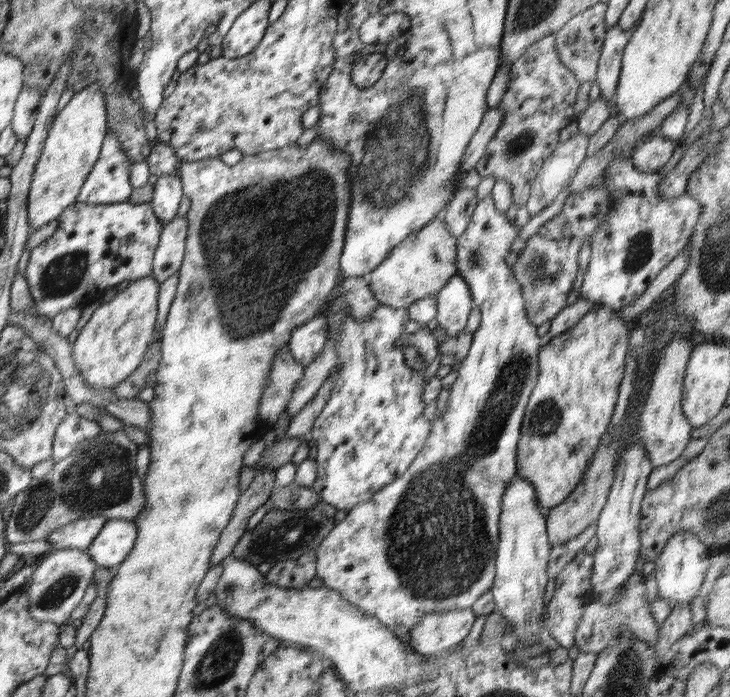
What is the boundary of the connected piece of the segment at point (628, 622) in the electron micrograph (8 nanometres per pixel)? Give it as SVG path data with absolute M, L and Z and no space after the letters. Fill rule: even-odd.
M634 570L632 575L626 579L624 583L624 593L618 597L616 603L600 603L594 601L587 608L582 616L580 625L576 628L574 634L574 645L578 647L580 652L599 653L612 643L612 640L624 632L630 630L641 641L646 641L653 647L658 644L658 630L660 626L656 623L651 612L651 604L648 603L645 589L646 578L642 571Z

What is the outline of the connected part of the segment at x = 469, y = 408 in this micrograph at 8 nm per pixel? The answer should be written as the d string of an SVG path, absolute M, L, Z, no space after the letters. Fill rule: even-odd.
M489 193L477 202L473 210L472 217L466 230L457 238L456 248L456 268L458 274L470 287L473 307L480 309L481 321L479 327L473 332L471 347L467 355L458 365L458 376L450 388L447 401L447 409L431 426L431 431L426 438L426 444L412 464L406 469L404 475L393 480L391 484L378 490L367 502L354 506L342 522L338 522L324 538L324 541L316 550L315 577L320 578L326 588L332 588L342 593L342 599L346 599L353 606L358 606L365 614L376 618L381 625L386 626L392 632L396 626L406 626L408 630L416 625L426 614L444 613L457 609L468 609L484 594L491 590L494 578L496 578L495 559L499 546L499 517L501 498L509 484L509 480L514 478L516 472L517 444L520 438L521 426L525 408L527 407L530 395L538 380L538 354L540 352L540 336L536 331L537 326L528 321L526 317L526 301L523 297L523 288L516 281L513 268L506 263L506 256L510 254L510 246L518 237L521 227L510 222L504 212L496 209L496 204Z

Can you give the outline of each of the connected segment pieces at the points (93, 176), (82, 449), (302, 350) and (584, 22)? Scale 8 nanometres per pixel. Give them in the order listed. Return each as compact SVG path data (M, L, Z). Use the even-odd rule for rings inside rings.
M113 133L106 134L102 149L86 178L77 201L89 205L107 205L129 200L133 186L130 165Z
M100 432L96 438L86 440L74 452L60 462L54 463L48 474L40 482L32 482L15 498L12 516L8 518L7 538L9 545L24 545L28 542L48 539L62 526L70 525L80 518L104 516L110 519L136 521L147 506L143 479L136 475L136 458L139 444L127 437L125 432Z
M318 315L292 331L287 348L298 364L305 367L316 360L326 344L327 327L327 317Z
M599 1L591 8L571 18L562 29L555 33L555 48L559 51L560 61L574 74L574 77L580 83L593 83L596 80L597 67L607 34L606 12L607 4Z

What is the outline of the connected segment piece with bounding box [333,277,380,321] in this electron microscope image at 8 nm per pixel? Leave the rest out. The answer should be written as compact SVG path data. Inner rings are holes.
M367 277L344 278L342 284L336 286L333 296L342 298L342 302L348 304L356 321L366 319L380 305L369 287Z

